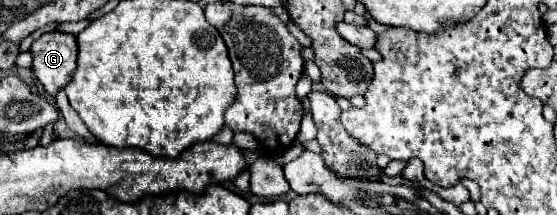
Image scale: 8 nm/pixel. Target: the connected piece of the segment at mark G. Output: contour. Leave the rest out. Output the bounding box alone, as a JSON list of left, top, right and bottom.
[29,32,77,96]

